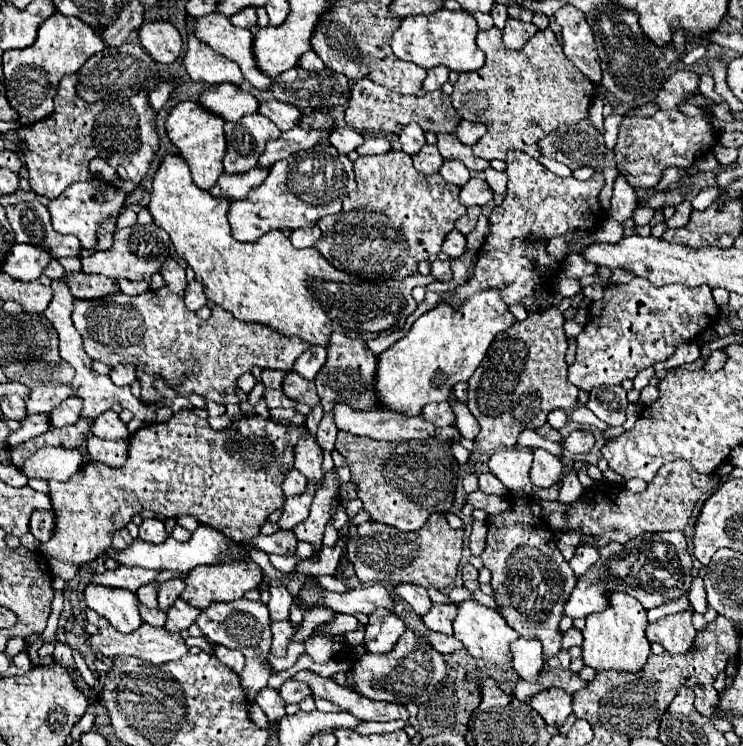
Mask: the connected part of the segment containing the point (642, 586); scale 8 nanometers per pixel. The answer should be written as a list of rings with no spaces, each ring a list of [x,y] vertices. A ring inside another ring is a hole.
[[[683,531],[645,533],[627,543],[609,543],[599,547],[599,555],[599,561],[577,581],[571,597],[567,599],[563,615],[581,619],[589,613],[603,611],[607,605],[607,595],[611,591],[625,591],[633,595],[645,609],[673,603],[689,593],[693,575]]]

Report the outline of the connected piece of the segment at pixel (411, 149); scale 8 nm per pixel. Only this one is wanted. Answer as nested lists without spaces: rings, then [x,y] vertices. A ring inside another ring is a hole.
[[[409,123],[401,133],[399,133],[399,141],[401,141],[401,149],[407,155],[415,155],[423,145],[425,145],[425,133],[419,125]]]

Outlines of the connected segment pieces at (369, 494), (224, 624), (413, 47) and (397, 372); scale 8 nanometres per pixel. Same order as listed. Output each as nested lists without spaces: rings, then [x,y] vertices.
[[[339,431],[335,449],[347,459],[351,469],[351,481],[357,483],[357,495],[363,501],[363,507],[369,511],[371,519],[397,527],[401,531],[421,529],[433,513],[447,513],[453,505],[453,495],[461,467],[451,453],[451,445],[443,439],[415,439],[415,441],[375,441],[361,435],[351,435]]]
[[[237,599],[237,601],[229,601],[229,603],[223,603],[223,601],[211,603],[197,617],[197,625],[203,631],[203,635],[207,639],[211,639],[215,644],[222,644],[231,649],[239,649],[245,655],[247,665],[245,665],[239,678],[241,687],[247,693],[247,699],[253,699],[259,689],[267,686],[269,677],[271,677],[271,671],[265,669],[261,665],[261,661],[265,657],[269,657],[269,647],[271,647],[271,617],[269,617],[269,609],[261,601]]]
[[[439,9],[431,15],[413,15],[405,17],[399,25],[399,29],[393,33],[393,53],[401,61],[411,61],[423,69],[445,65],[451,71],[477,71],[485,63],[485,53],[477,47],[475,35],[479,27],[477,21],[465,13],[465,11],[449,11]]]
[[[495,289],[471,295],[459,309],[439,303],[425,311],[403,339],[379,355],[375,385],[379,403],[397,413],[419,415],[431,401],[449,401],[451,387],[459,381],[469,381],[485,359],[495,335],[507,331],[515,321],[509,305],[503,303],[503,297]]]

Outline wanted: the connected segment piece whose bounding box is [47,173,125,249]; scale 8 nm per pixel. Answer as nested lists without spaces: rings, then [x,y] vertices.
[[[99,173],[93,175],[93,179],[85,183],[73,183],[67,187],[59,197],[55,197],[47,207],[51,213],[51,223],[53,229],[61,235],[75,235],[83,249],[93,249],[97,245],[97,231],[103,221],[107,221],[111,215],[123,211],[123,201],[125,193],[119,191],[113,185],[105,185],[103,177]]]

